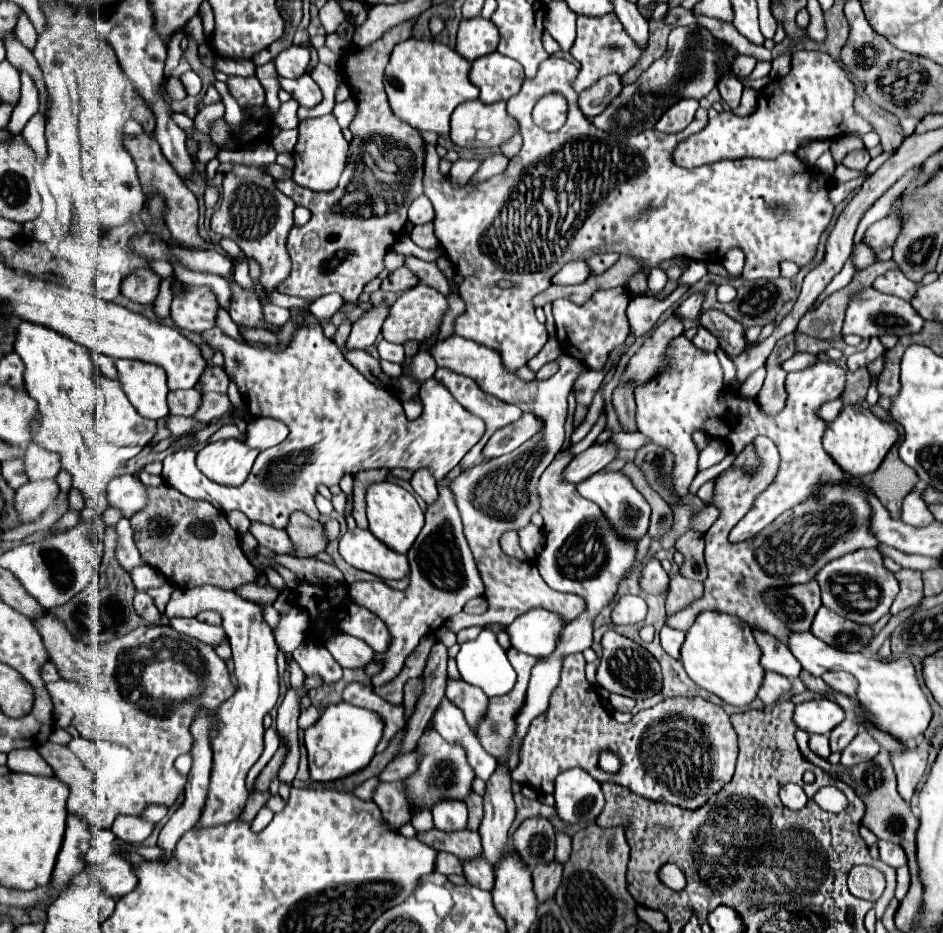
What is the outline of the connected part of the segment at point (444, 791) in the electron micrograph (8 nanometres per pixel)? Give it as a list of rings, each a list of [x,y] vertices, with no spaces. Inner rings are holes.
[[[425,728],[421,738],[417,740],[415,752],[421,752],[421,764],[417,766],[417,772],[413,772],[413,776],[405,780],[405,784],[389,784],[389,782],[379,780],[377,790],[373,792],[373,802],[379,806],[383,820],[393,832],[397,832],[401,826],[411,822],[413,818],[411,808],[417,808],[417,804],[421,804],[421,808],[425,810],[431,810],[433,804],[441,800],[461,800],[463,802],[465,796],[473,792],[475,772],[469,766],[465,750],[461,746],[449,744],[433,728]]]

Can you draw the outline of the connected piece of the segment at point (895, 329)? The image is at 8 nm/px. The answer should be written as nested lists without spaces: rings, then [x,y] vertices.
[[[873,288],[863,290],[859,296],[855,296],[847,308],[847,316],[843,322],[843,334],[857,334],[861,338],[871,338],[871,336],[883,336],[883,334],[917,334],[921,332],[925,320],[913,310],[913,306],[907,300],[901,300],[897,296],[881,294]]]

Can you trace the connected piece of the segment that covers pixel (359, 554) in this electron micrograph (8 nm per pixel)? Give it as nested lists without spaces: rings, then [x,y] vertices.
[[[347,530],[339,538],[339,554],[349,566],[383,580],[401,580],[409,572],[407,556],[389,550],[369,530]]]

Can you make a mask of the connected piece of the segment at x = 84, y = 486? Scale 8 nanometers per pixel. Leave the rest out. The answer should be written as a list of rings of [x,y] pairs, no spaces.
[[[21,322],[17,328],[17,340],[15,340],[15,352],[19,354],[19,358],[25,364],[25,372],[23,372],[23,380],[25,380],[25,388],[29,392],[31,398],[37,400],[37,416],[31,422],[31,430],[33,434],[33,442],[41,448],[45,448],[47,452],[55,452],[61,458],[61,466],[65,472],[71,474],[71,488],[79,490],[85,498],[85,504],[89,508],[93,508],[101,520],[107,504],[107,484],[113,476],[121,474],[121,463],[136,456],[136,451],[140,451],[141,446],[117,446],[113,442],[109,442],[107,438],[105,442],[99,440],[99,436],[95,436],[95,416],[97,416],[98,405],[97,386],[93,382],[93,374],[95,374],[95,362],[91,358],[89,348],[71,342],[69,338],[49,330],[49,328],[39,328],[39,324],[31,324],[31,322]]]

